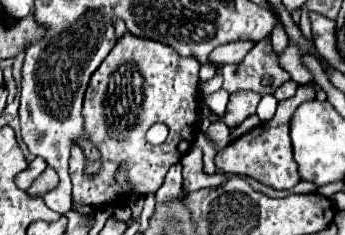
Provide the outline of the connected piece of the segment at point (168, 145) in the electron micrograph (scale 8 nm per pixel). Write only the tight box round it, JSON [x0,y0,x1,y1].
[69,32,200,208]

